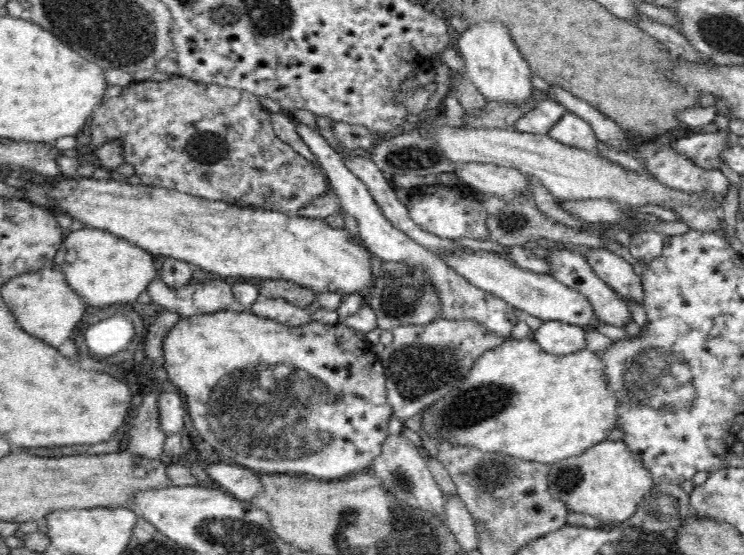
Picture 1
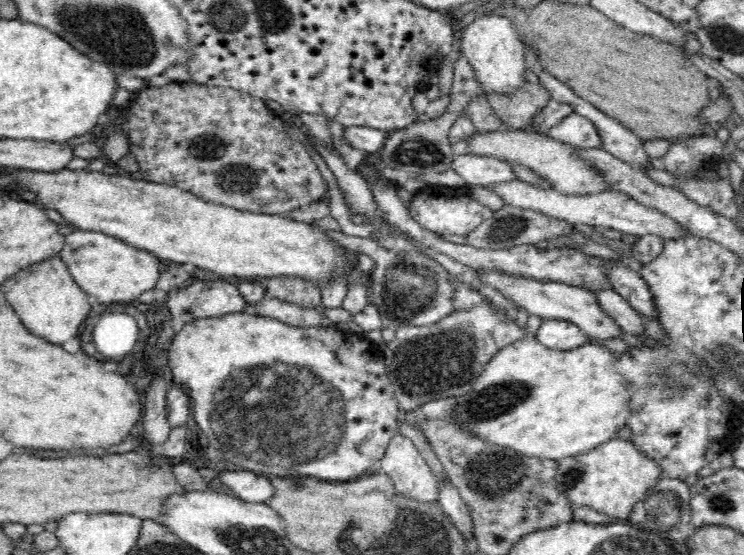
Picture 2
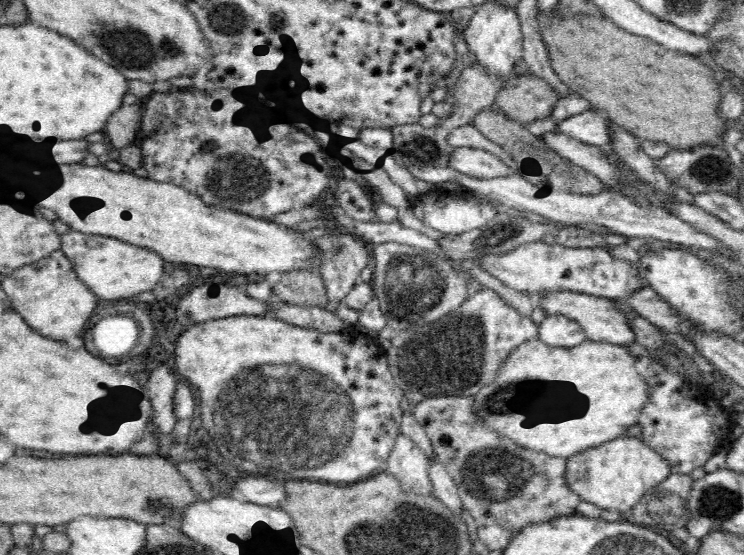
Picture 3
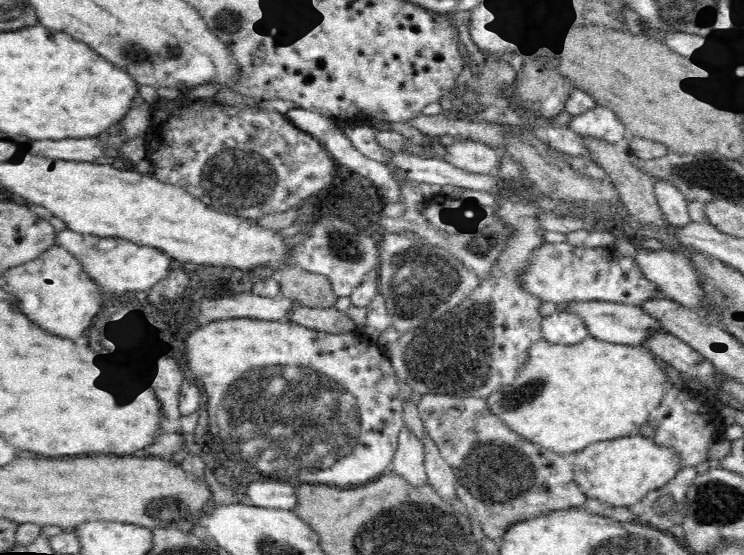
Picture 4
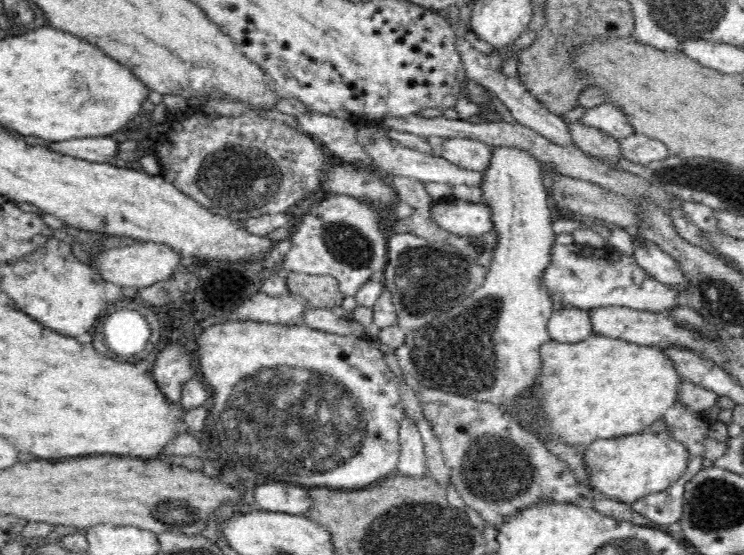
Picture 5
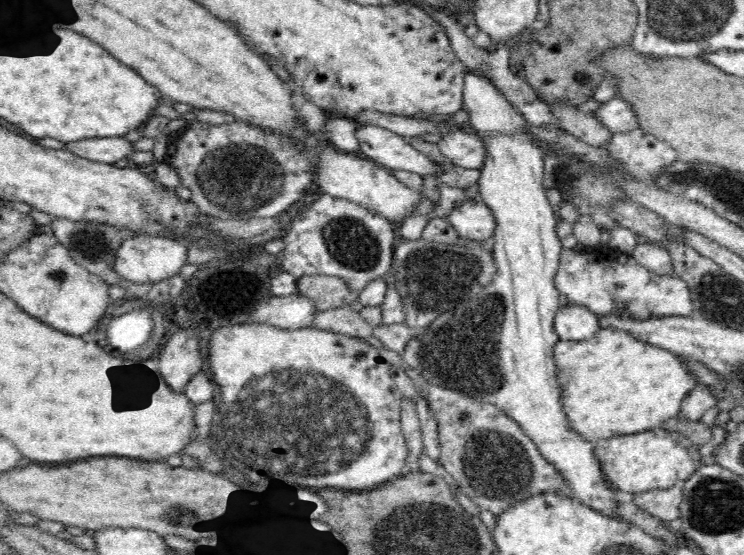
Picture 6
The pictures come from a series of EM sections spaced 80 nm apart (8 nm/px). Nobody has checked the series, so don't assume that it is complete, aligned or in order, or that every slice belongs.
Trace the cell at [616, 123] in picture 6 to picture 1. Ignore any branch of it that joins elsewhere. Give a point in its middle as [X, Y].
[571, 130]

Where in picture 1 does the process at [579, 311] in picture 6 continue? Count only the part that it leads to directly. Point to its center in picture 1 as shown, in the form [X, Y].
[556, 337]

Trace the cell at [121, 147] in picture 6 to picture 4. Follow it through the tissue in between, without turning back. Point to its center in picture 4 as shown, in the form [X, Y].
[89, 150]

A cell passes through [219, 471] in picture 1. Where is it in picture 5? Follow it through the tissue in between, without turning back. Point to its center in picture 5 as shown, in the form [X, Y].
[290, 499]

